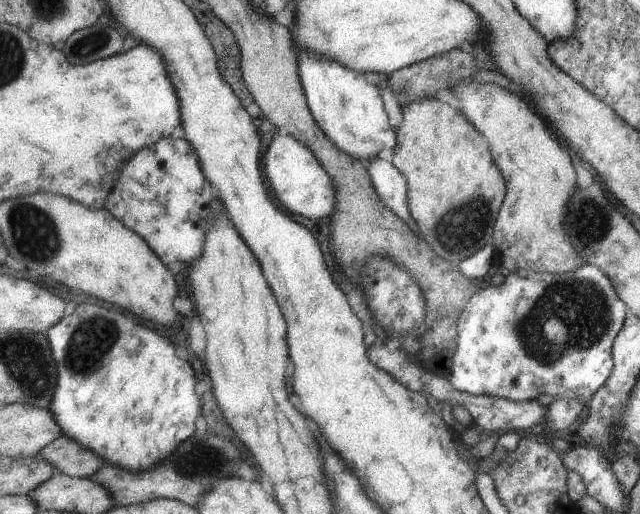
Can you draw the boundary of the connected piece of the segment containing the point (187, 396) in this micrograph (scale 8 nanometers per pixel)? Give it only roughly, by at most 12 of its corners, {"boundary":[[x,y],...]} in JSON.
{"boundary":[[99,305],[47,333],[63,434],[132,472],[196,432],[189,361]]}

